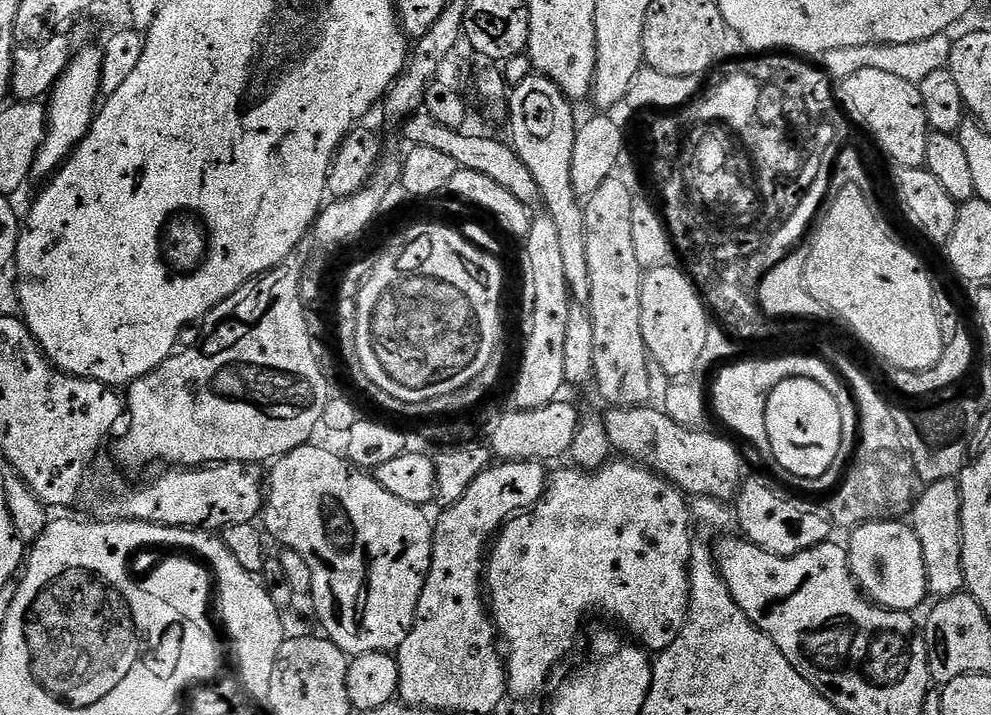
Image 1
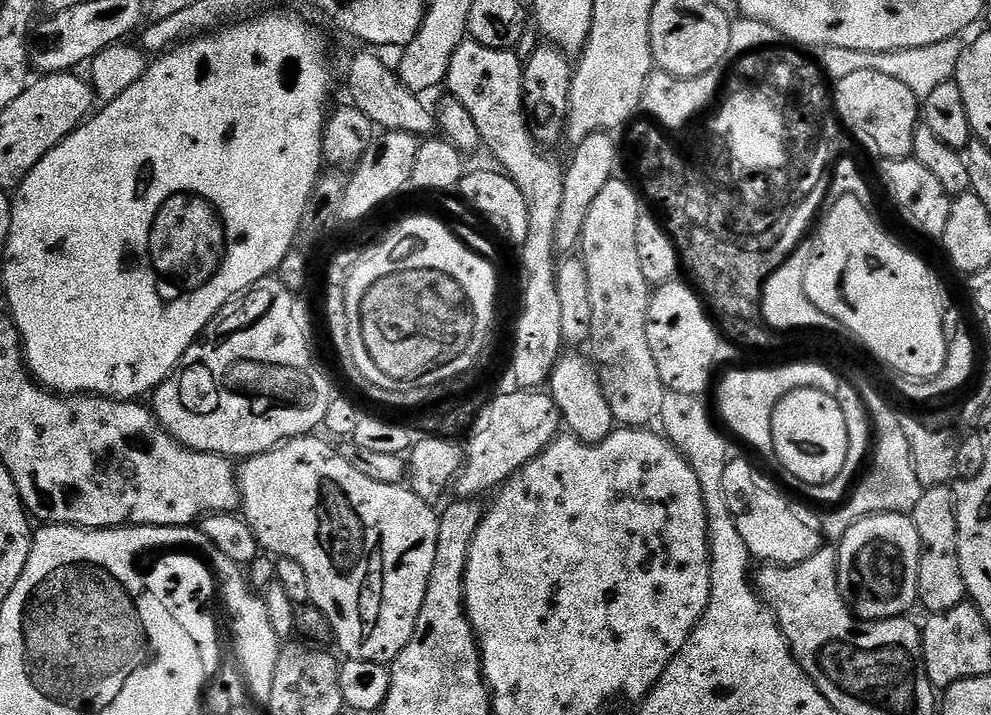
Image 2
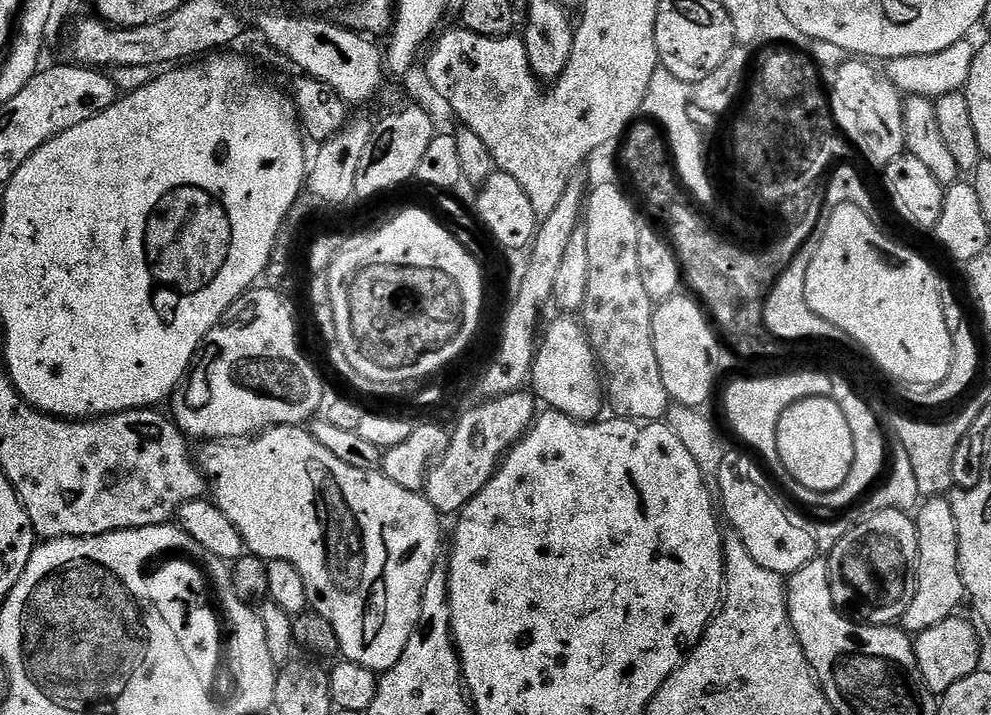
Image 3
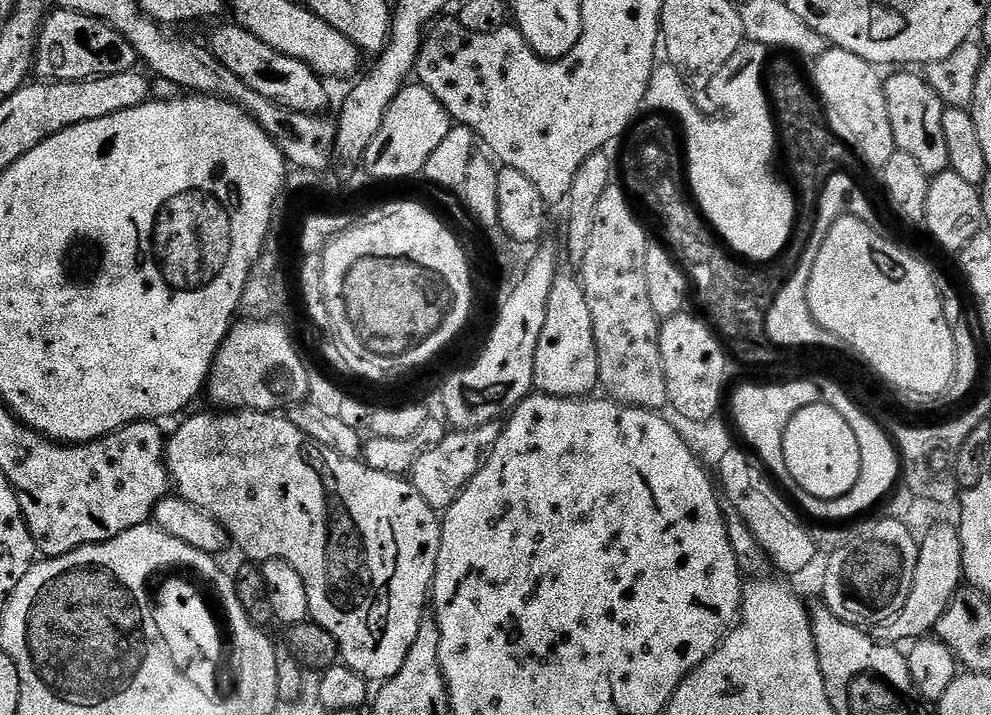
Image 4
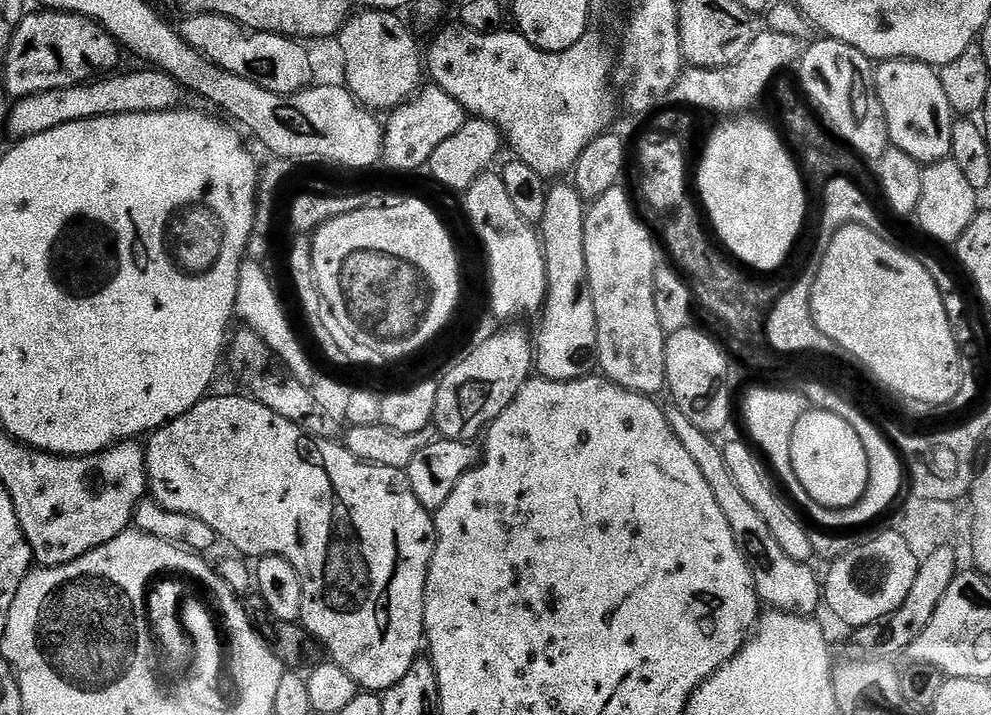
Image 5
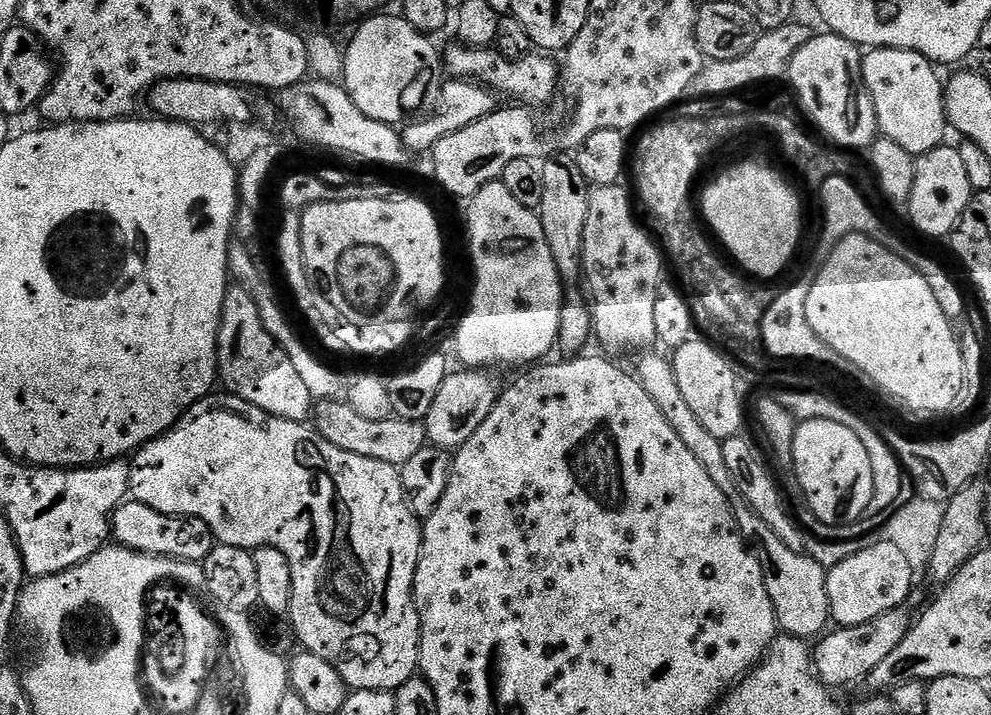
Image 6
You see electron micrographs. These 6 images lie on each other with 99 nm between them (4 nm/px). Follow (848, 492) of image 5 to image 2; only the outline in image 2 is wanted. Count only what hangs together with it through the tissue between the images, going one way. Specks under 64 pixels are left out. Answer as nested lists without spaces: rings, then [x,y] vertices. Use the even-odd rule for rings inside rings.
[[[794,390],[778,402],[772,419],[772,437],[776,456],[803,484],[825,484],[838,474],[846,463],[848,432],[846,418],[835,396],[822,390]]]

